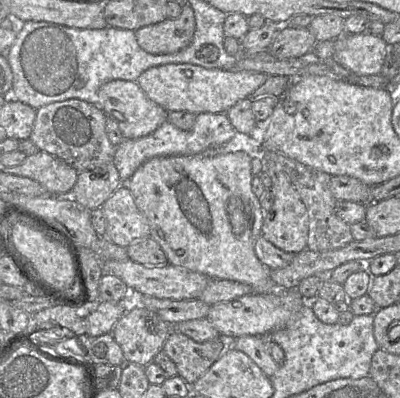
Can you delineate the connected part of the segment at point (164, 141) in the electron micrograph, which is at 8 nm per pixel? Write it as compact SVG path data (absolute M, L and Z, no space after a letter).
M200 113L196 115L194 126L189 130L181 130L166 121L151 134L136 138L123 138L115 147L113 163L118 170L122 183L128 182L134 172L147 160L162 156L184 156L201 153L227 144L236 137L237 132L231 125L226 113Z

